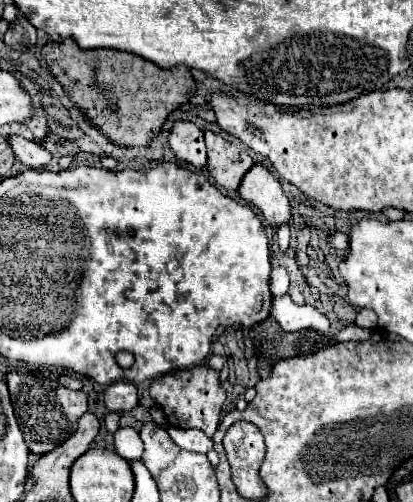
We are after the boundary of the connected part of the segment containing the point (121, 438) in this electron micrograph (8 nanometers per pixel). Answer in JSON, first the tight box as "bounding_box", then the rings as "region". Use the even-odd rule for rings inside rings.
{"bounding_box":[114,426,142,460],"region":[[[126,426],[126,428],[118,428],[114,432],[114,446],[116,446],[116,452],[126,458],[126,460],[132,460],[132,458],[140,458],[142,456],[142,440],[138,436],[138,430]]]}

